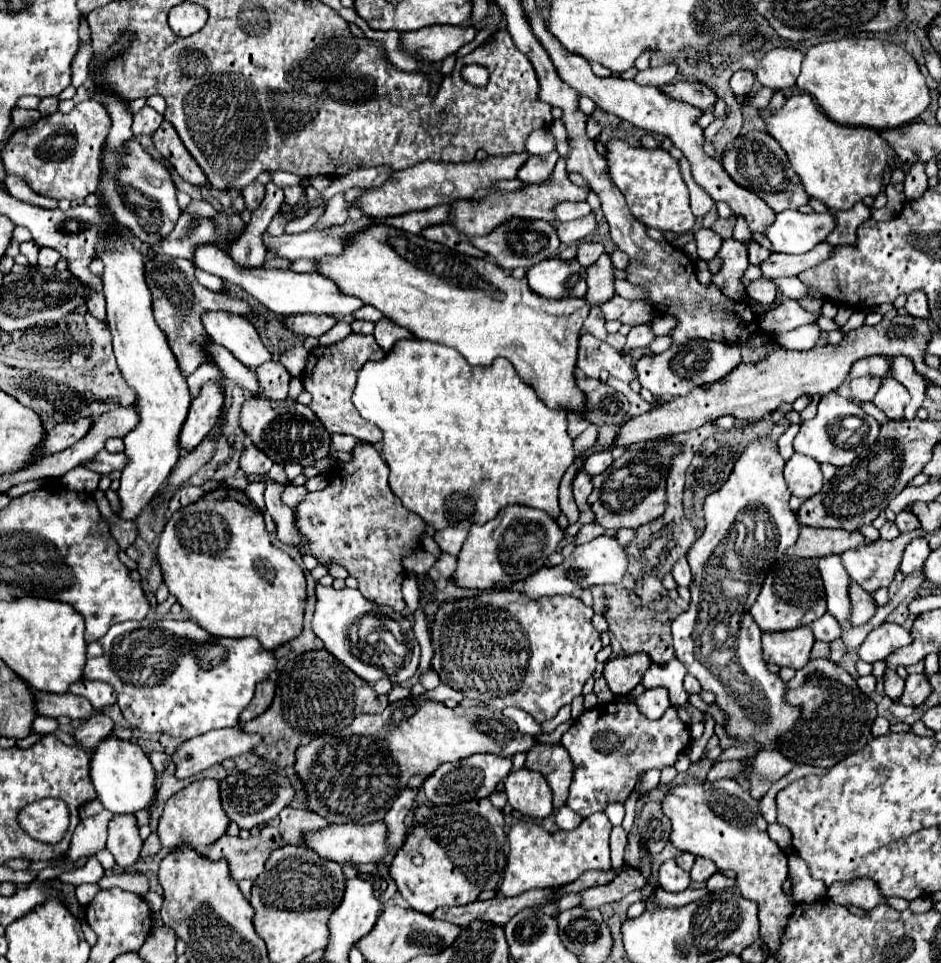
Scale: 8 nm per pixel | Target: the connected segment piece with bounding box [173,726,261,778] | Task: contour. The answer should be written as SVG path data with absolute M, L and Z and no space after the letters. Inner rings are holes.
M241 726L209 730L209 734L191 738L177 748L173 754L173 762L177 766L175 776L187 778L203 772L215 762L223 762L225 758L253 752L253 746L257 746L259 740L261 738L257 738L257 734L245 734Z

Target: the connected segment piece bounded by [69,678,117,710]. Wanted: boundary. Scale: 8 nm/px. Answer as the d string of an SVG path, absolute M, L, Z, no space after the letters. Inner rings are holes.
M83 678L81 682L75 682L69 688L69 692L75 694L75 696L87 698L95 706L95 710L105 710L105 708L109 708L117 702L113 688L105 682L99 682L99 680L85 680Z

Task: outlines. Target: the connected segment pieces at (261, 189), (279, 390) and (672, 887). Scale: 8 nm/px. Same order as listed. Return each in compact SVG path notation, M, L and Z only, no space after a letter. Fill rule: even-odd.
M253 182L253 184L245 186L245 190L241 190L241 196L245 200L245 208L255 210L261 204L261 200L265 198L265 186L261 182Z
M265 362L263 366L259 366L255 370L255 376L259 380L263 396L267 396L271 400L285 400L287 398L291 374L287 372L287 368L283 364Z
M667 860L667 862L661 866L657 880L659 880L659 886L665 888L665 890L669 890L669 892L681 892L681 890L685 890L685 888L689 886L689 882L691 882L689 874L687 874L685 870L681 870L681 868L675 864L675 860Z

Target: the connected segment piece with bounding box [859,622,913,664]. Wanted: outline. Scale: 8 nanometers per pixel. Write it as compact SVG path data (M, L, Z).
M885 622L873 632L869 632L869 636L859 648L859 658L873 664L877 660L885 660L889 654L893 654L893 650L909 646L911 642L913 638L907 628Z

